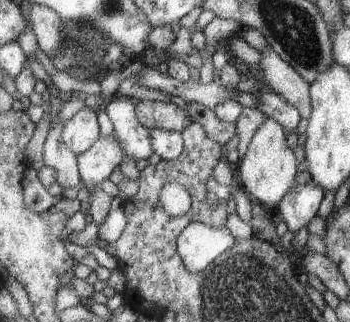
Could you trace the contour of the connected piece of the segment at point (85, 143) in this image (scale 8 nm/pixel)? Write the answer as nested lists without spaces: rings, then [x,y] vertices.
[[[87,105],[65,123],[63,140],[75,154],[88,151],[98,141],[101,128],[97,112],[97,109]]]

